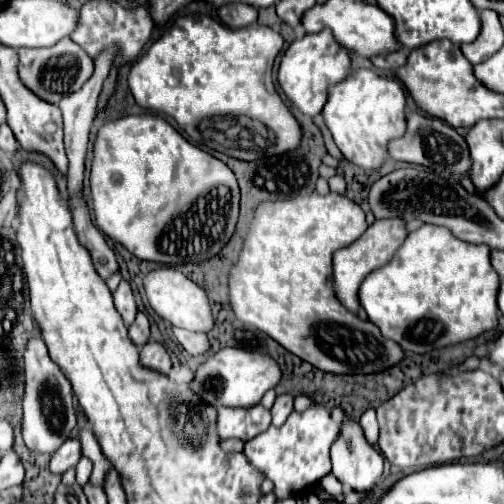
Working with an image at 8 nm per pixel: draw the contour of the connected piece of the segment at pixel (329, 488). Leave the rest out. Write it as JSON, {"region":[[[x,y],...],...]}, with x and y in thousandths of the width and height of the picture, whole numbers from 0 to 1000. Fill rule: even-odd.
{"region":[[[659,937],[647,940],[647,944],[635,952],[635,964],[639,964],[655,984],[675,984],[675,980],[679,980],[679,960],[667,952],[667,944],[659,944]]]}

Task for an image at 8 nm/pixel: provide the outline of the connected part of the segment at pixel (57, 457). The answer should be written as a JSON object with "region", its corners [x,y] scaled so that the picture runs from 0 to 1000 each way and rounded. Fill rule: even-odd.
{"region":[[[131,873],[99,909],[99,937],[103,940],[127,940],[135,929],[151,925],[159,913],[159,877],[155,873]]]}

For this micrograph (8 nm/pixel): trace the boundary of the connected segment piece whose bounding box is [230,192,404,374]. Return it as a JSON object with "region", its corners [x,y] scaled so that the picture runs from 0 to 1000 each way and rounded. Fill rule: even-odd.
{"region":[[[655,381],[647,389],[635,389],[635,385],[615,385],[615,389],[583,389],[575,397],[548,397],[548,401],[532,401],[532,405],[516,405],[512,409],[512,421],[504,425],[504,437],[496,444],[496,460],[488,468],[488,480],[480,488],[480,500],[476,500],[476,512],[472,512],[472,524],[456,536],[456,603],[464,611],[464,623],[472,635],[488,639],[488,643],[504,643],[512,655],[528,659],[536,671],[544,671],[552,683],[560,683],[567,694],[575,694],[579,702],[587,702],[591,710],[615,718],[619,726],[635,730],[635,734],[647,734],[655,742],[746,742],[746,738],[762,738],[786,722],[794,722],[802,714],[802,694],[790,690],[790,683],[774,671],[762,671],[758,659],[730,635],[718,635],[710,623],[694,619],[687,607],[679,607],[679,599],[667,591],[663,583],[663,571],[659,571],[659,504],[667,496],[675,496],[679,488],[687,492],[694,480],[710,476],[722,460],[726,460],[730,444],[726,444],[726,425],[722,417],[694,393],[679,389],[679,385],[667,385],[667,381]]]}

